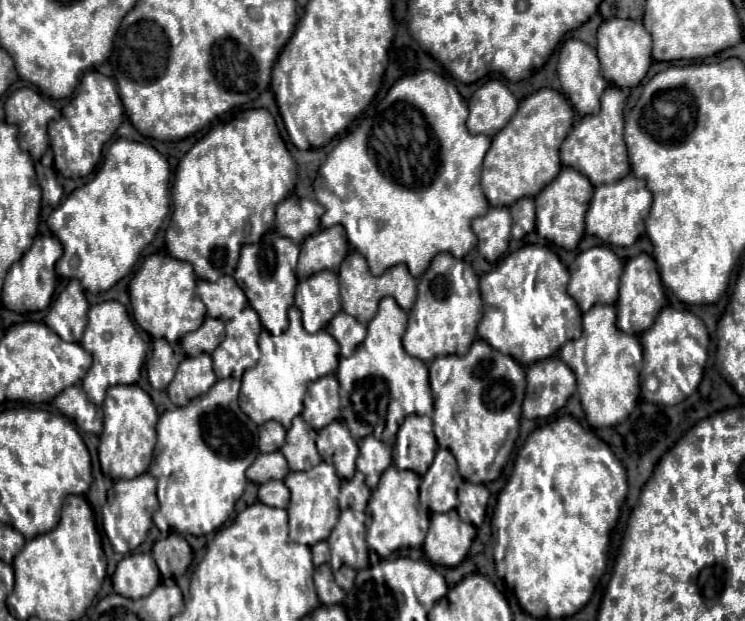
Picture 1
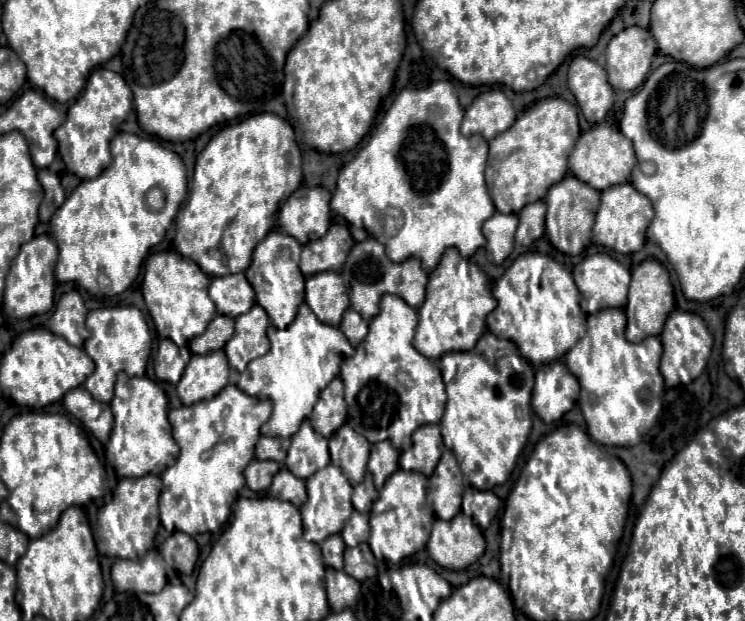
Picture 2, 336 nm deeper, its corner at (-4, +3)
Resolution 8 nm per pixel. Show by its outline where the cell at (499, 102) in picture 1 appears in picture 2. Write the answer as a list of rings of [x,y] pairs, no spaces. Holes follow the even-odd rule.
[[[500,89],[480,93],[464,113],[460,131],[464,135],[482,135],[486,141],[506,131],[516,121],[516,111]]]

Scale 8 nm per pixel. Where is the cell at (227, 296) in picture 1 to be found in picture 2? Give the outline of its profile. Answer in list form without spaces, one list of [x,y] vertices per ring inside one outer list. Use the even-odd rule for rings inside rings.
[[[244,273],[214,277],[208,287],[208,295],[214,301],[218,313],[228,317],[244,315],[256,303],[256,293]]]

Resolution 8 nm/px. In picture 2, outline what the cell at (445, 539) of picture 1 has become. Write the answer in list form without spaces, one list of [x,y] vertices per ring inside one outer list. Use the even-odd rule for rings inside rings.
[[[456,515],[452,521],[436,519],[426,549],[428,549],[430,557],[432,557],[440,567],[446,567],[446,569],[452,569],[452,571],[462,571],[462,569],[466,569],[470,563],[474,563],[474,561],[484,553],[484,535],[482,535],[482,531],[474,525],[474,521],[472,521],[470,517]]]

